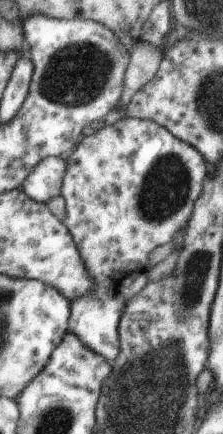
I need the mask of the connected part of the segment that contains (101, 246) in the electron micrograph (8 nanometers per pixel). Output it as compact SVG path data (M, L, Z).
M132 117L118 119L116 122L108 126L103 125L101 129L98 129L95 133L83 137L82 140L80 140L80 143L78 143L71 152L65 155L65 175L63 176L59 192L65 204L63 224L68 229L68 232L76 245L87 273L95 282L95 291L91 292L90 295L74 299L73 301L68 301L69 317L66 331L73 332L73 335L76 335L82 344L91 348L98 354L98 356L103 356L104 360L107 360L109 363L112 364L112 362L114 362L117 357L117 352L119 351L117 324L120 318L121 308L123 307L123 302L133 294L136 294L147 283L144 271L150 268L147 264L148 254L150 254L156 247L172 242L172 237L176 235L176 231L181 226L184 226L184 222L187 222L190 218L194 201L199 195L202 183L205 180L206 172L206 162L204 162L204 158L202 158L201 154L193 146L178 140L166 129L163 129L162 126L151 120L135 119Z

